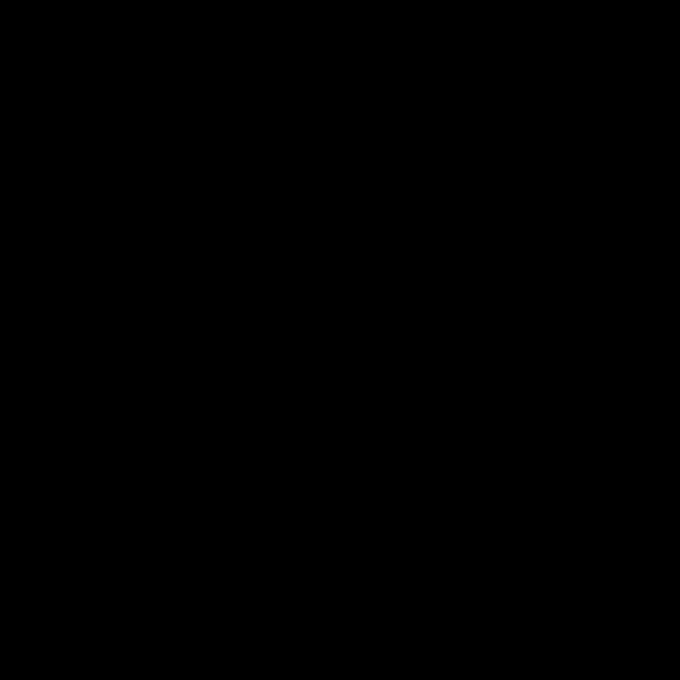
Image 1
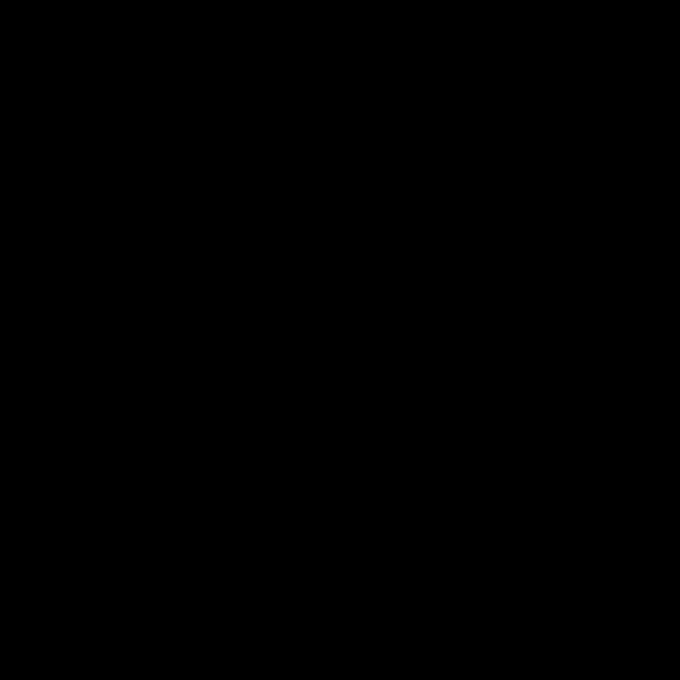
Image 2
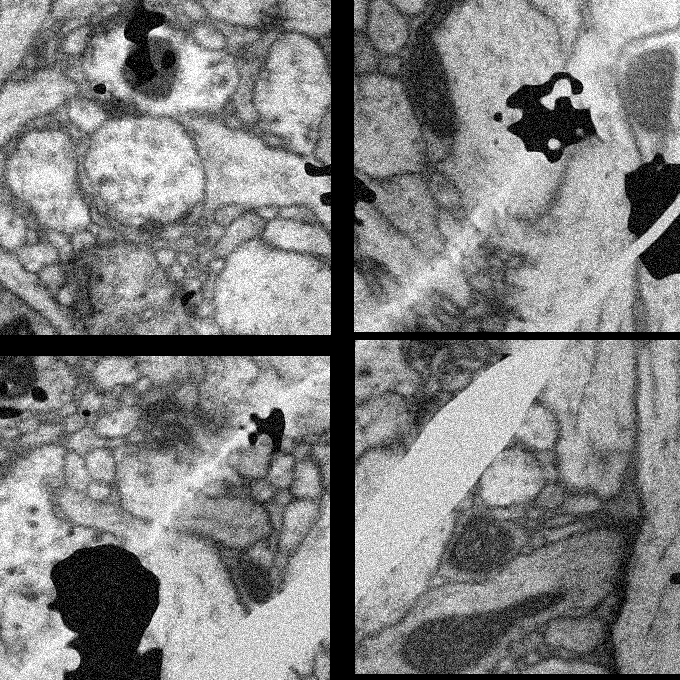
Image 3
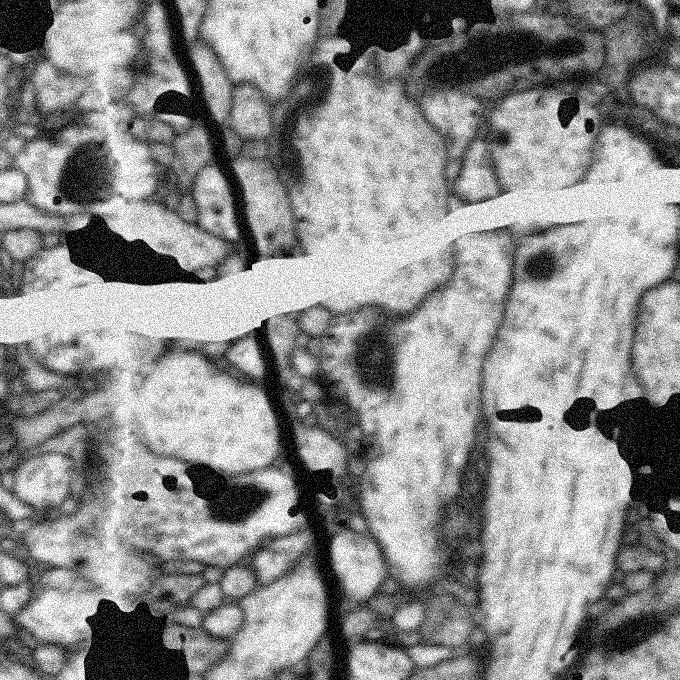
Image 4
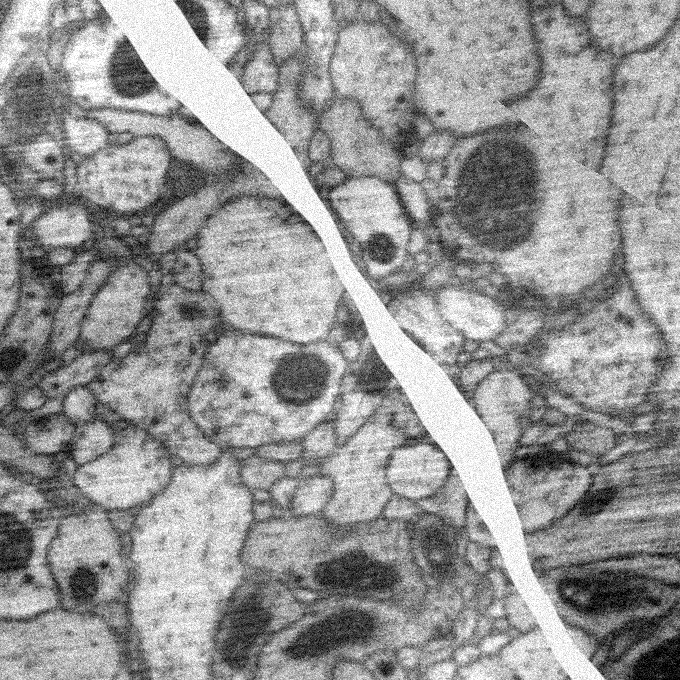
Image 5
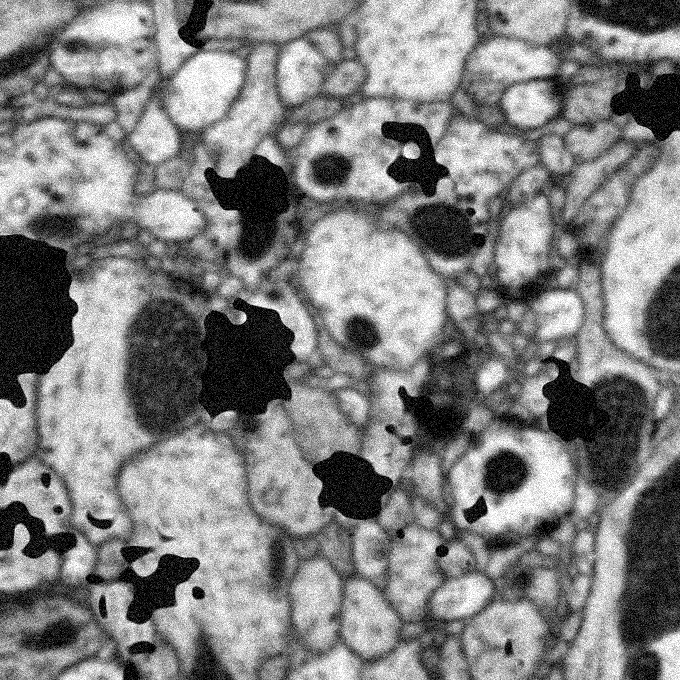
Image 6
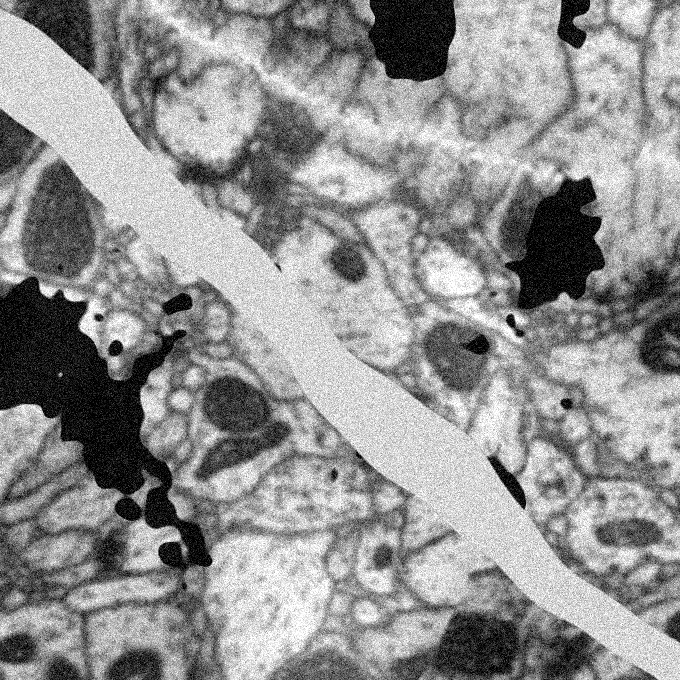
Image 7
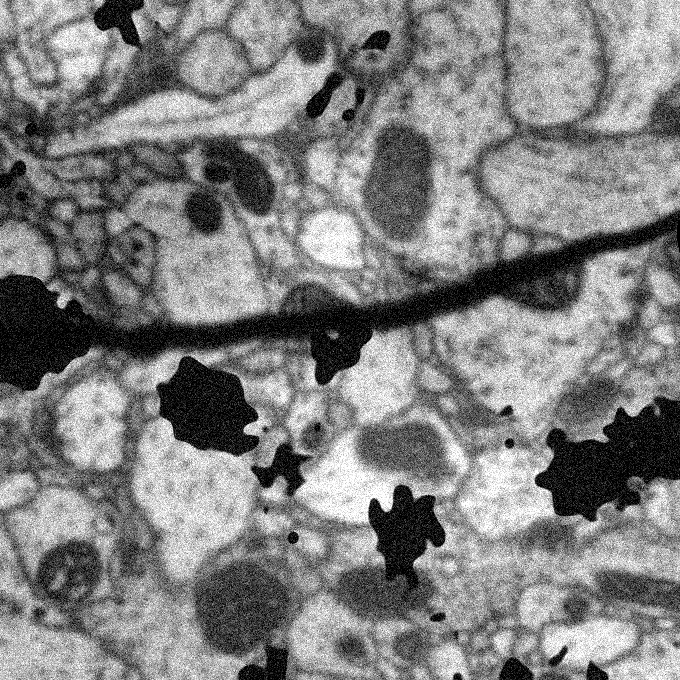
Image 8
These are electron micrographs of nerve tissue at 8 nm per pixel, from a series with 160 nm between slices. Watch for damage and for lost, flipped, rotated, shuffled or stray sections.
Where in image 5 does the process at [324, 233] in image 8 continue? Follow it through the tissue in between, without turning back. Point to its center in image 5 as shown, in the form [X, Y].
[369, 209]

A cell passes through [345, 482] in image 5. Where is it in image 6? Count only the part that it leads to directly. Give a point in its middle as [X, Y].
[257, 110]

